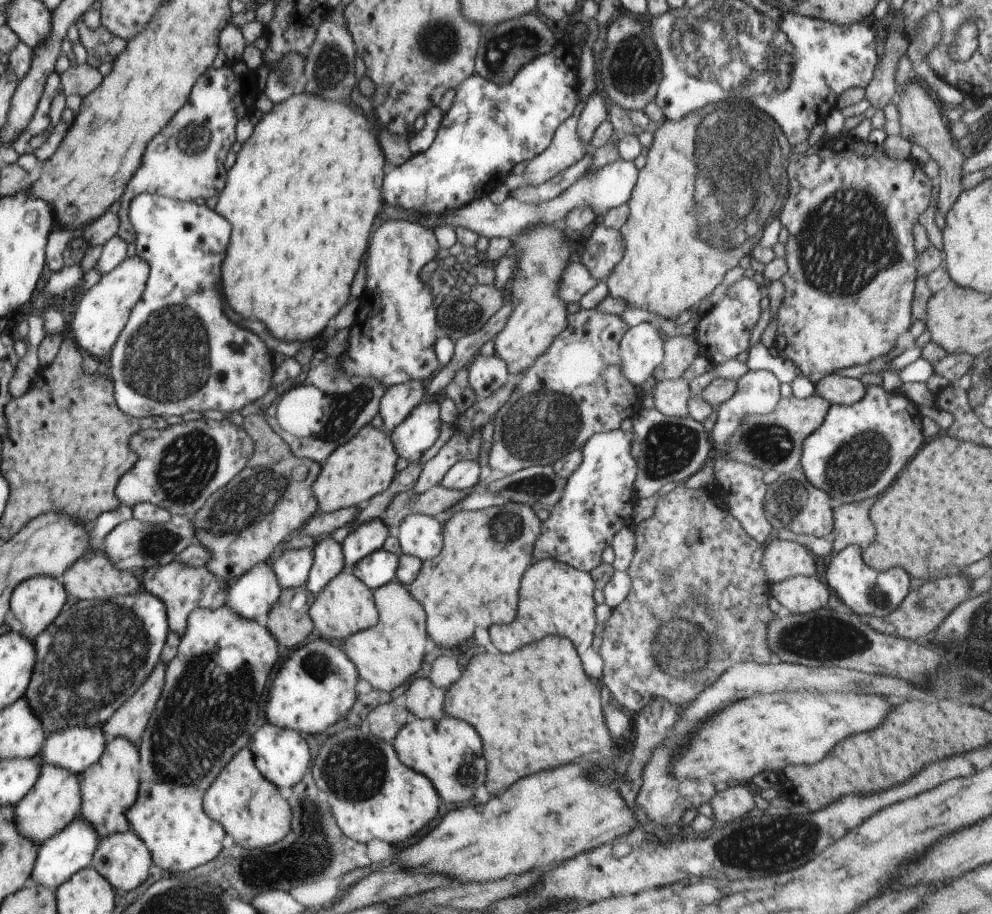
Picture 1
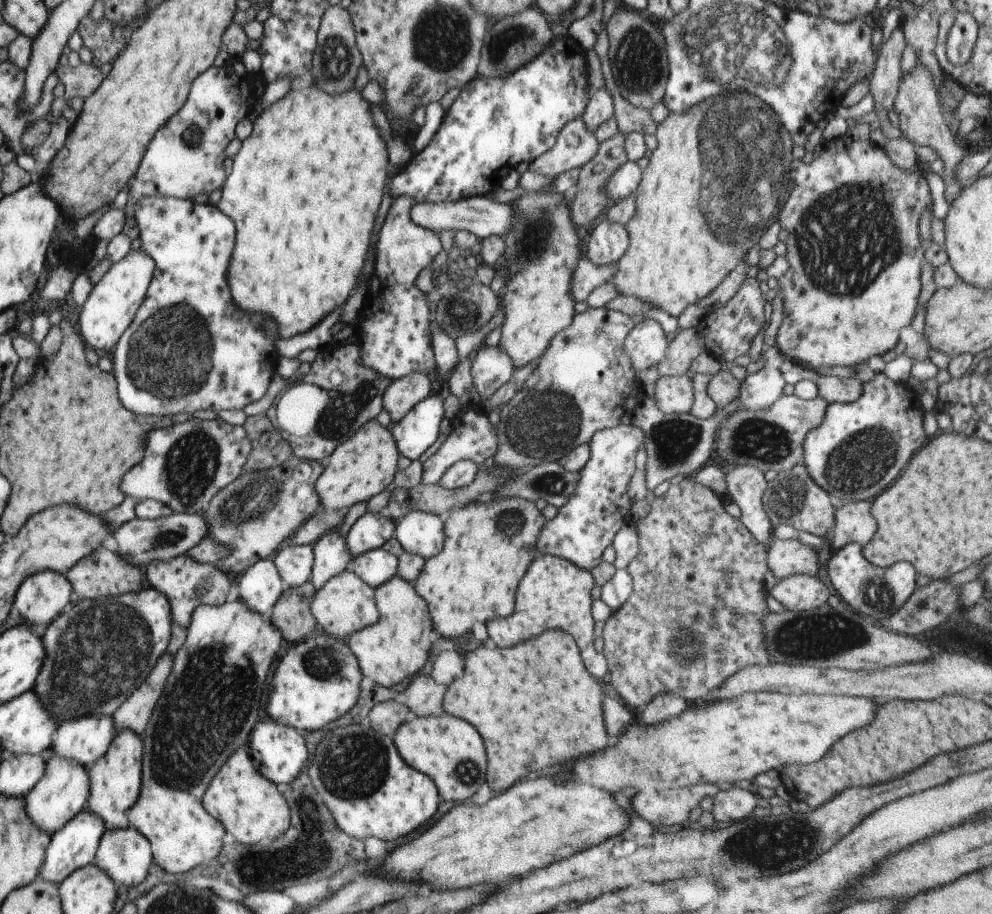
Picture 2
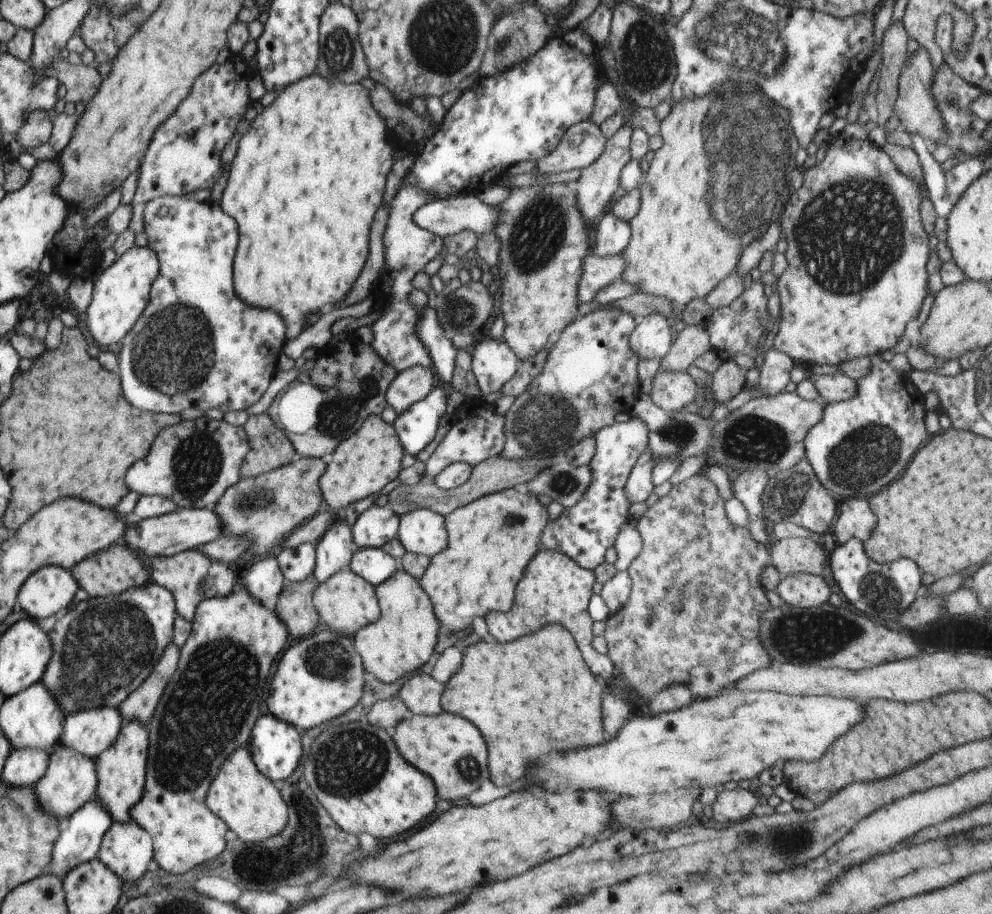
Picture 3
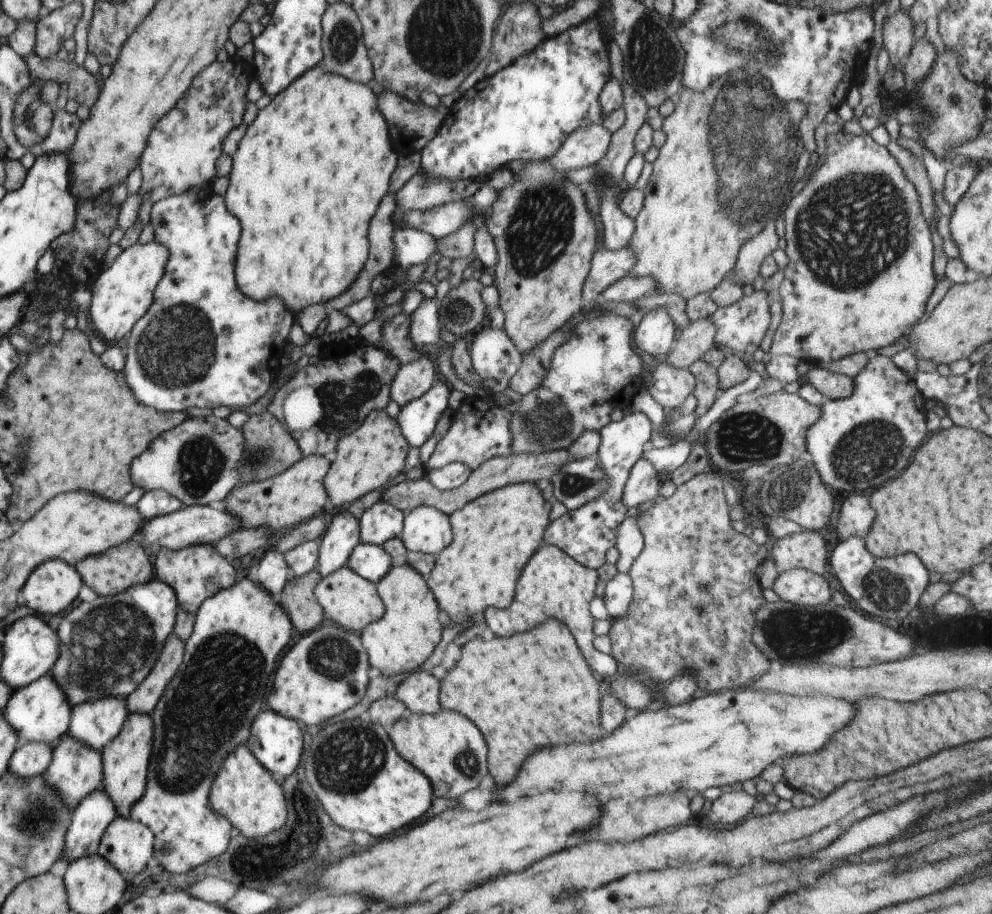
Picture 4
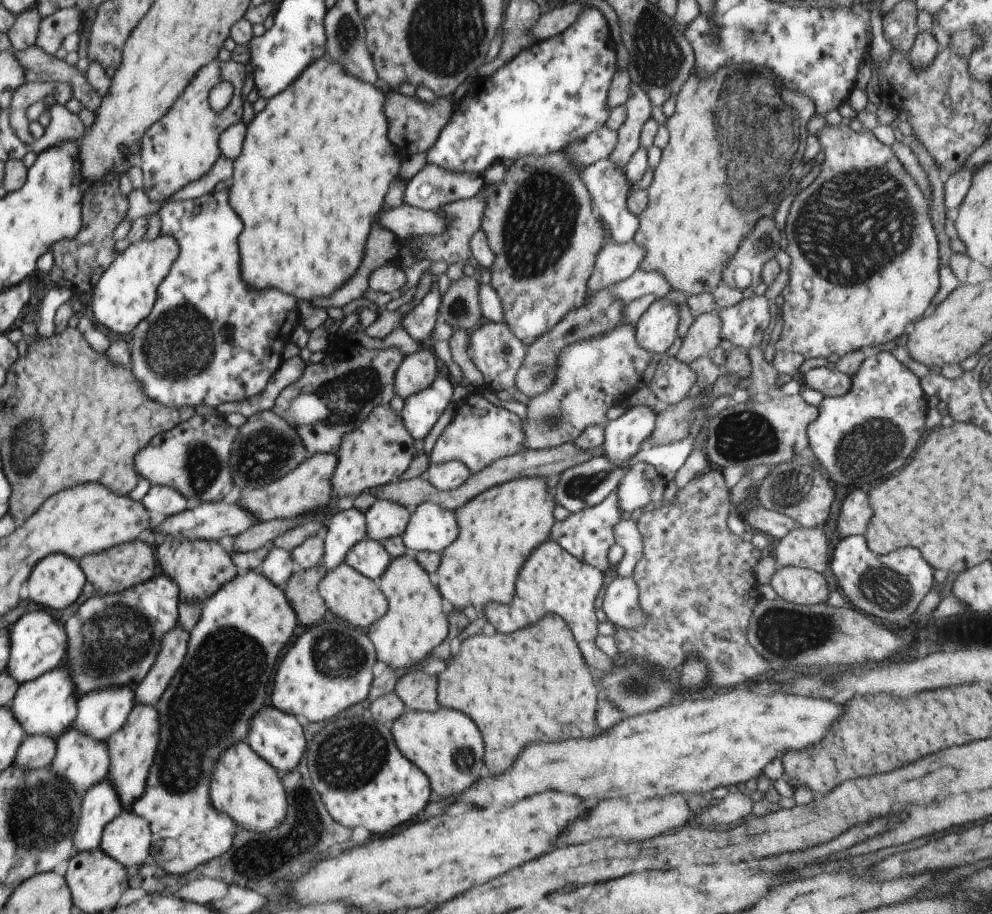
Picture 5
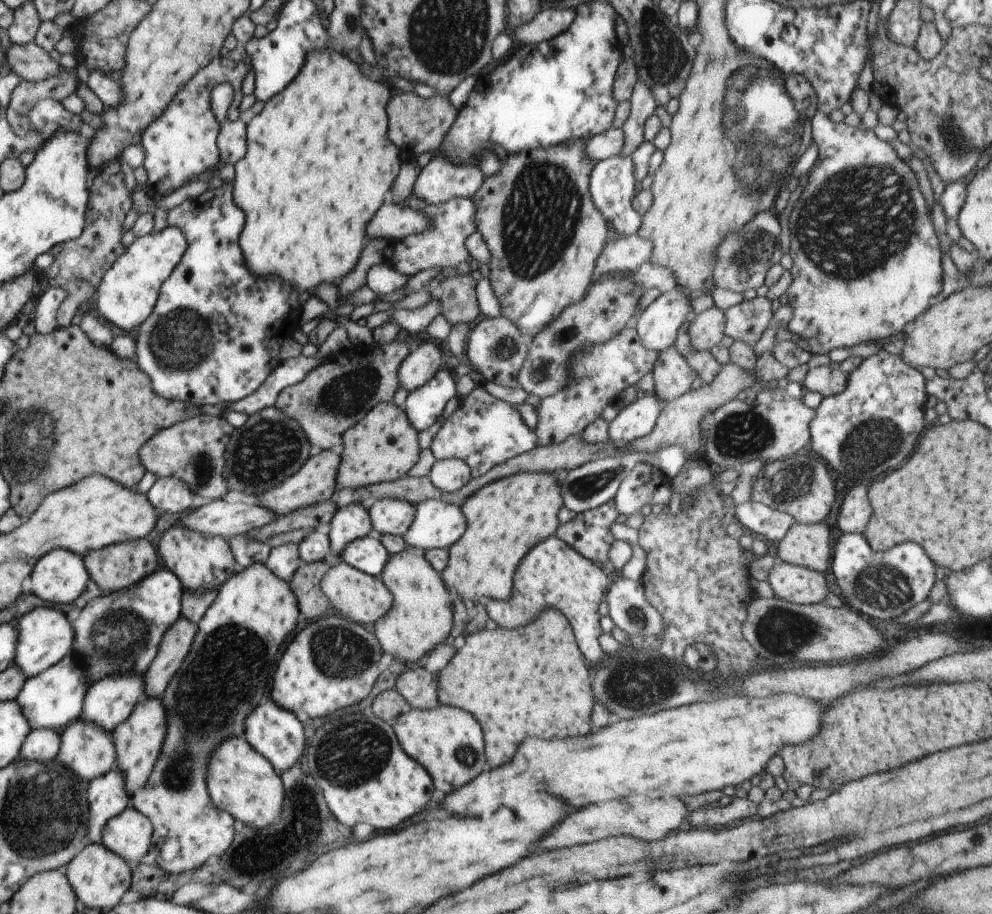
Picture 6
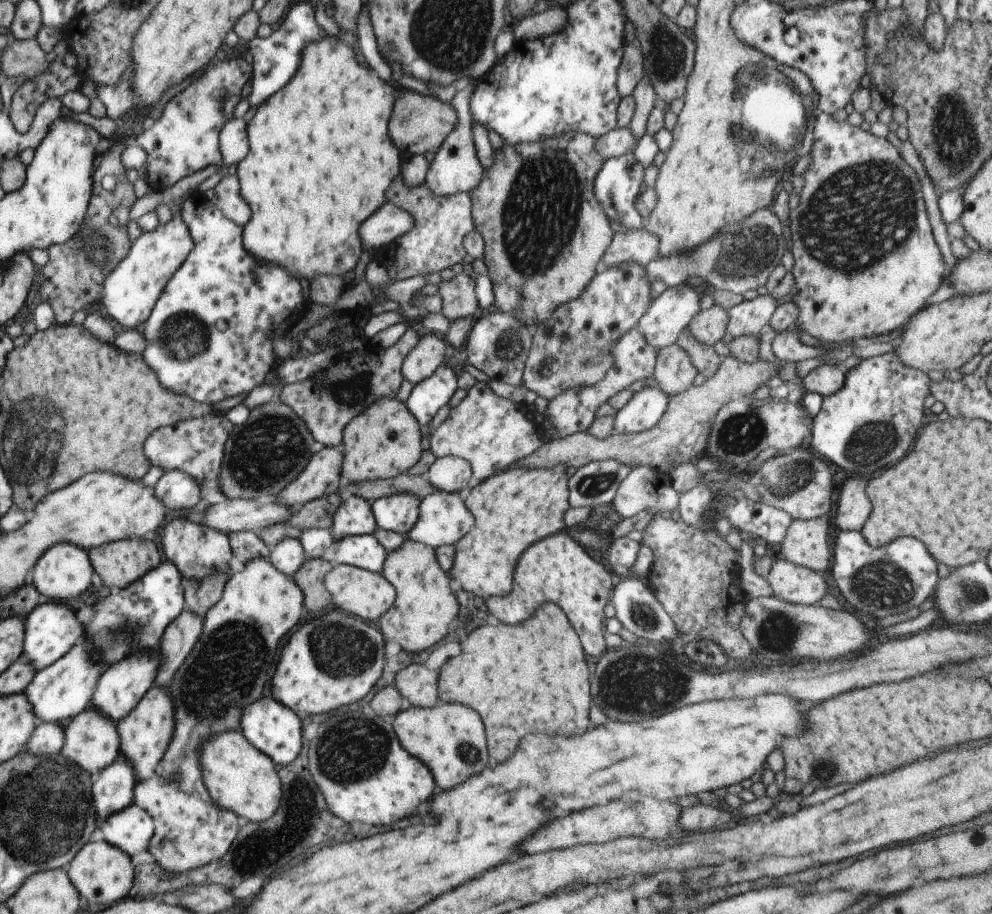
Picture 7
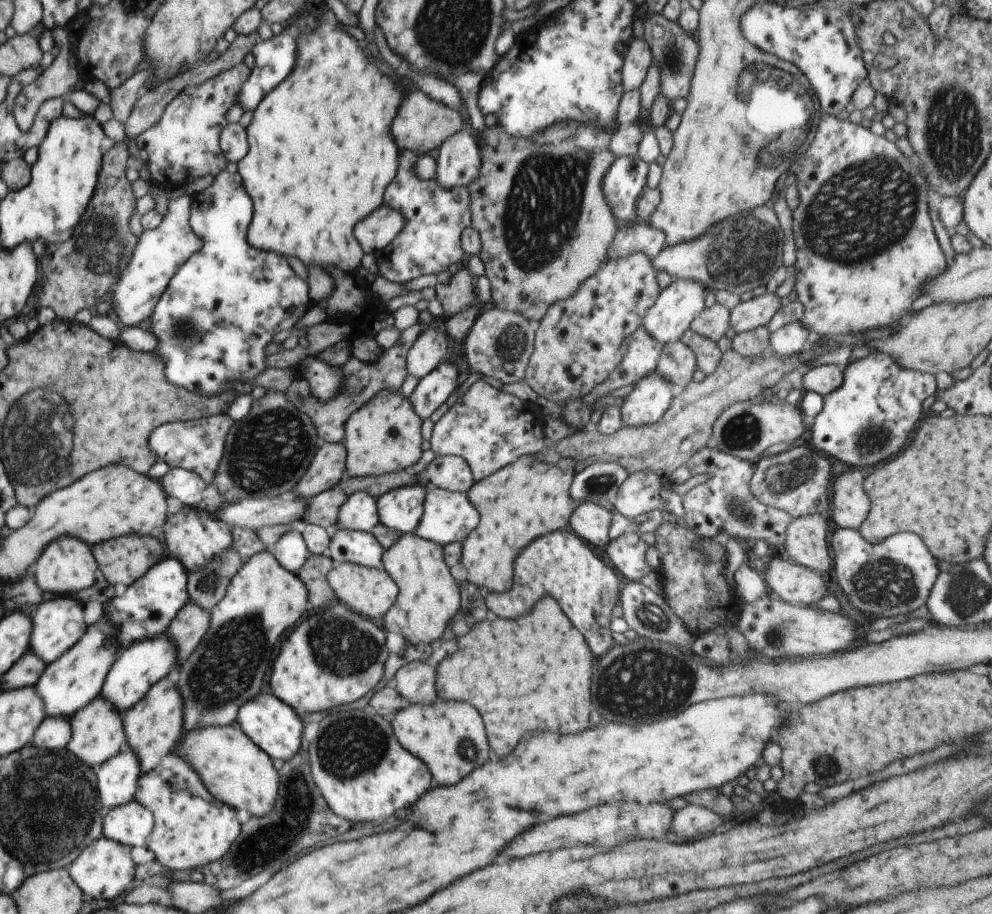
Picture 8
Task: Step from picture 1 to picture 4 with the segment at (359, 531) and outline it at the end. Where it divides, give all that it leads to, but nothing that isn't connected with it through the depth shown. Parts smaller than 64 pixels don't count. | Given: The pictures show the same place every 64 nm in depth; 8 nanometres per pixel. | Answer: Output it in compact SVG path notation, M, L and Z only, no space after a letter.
M384 500L376 502L359 518L361 542L383 545L387 540L399 537L405 515Z

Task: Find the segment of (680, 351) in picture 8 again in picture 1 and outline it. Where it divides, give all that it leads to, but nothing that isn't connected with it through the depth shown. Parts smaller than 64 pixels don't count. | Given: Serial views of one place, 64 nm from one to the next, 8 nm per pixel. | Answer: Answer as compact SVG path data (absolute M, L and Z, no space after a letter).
M684 377L658 381L653 390L655 407L667 417L688 417L691 387Z

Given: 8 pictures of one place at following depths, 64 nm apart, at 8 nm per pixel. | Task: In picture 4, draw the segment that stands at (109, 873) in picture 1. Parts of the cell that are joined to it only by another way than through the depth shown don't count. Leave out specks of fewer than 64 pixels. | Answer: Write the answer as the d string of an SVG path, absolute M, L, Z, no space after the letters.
M117 815L106 827L97 853L111 861L130 880L147 867L155 851L148 825Z

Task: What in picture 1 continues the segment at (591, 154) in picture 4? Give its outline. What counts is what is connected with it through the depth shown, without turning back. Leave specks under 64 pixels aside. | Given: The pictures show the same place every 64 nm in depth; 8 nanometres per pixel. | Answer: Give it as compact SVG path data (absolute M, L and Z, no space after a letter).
M577 107L573 116L556 128L550 146L532 158L522 174L511 172L507 176L503 183L510 191L528 186L532 188L540 186L586 156L586 150L590 146L584 144L576 132L580 109L581 107Z

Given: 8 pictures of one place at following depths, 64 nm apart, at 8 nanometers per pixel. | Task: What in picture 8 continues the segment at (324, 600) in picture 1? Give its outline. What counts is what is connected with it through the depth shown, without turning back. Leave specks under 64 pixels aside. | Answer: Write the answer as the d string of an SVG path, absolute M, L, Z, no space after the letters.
M356 563L335 564L327 572L328 584L335 592L336 600L349 606L363 617L381 622L383 616L394 606L399 588L384 568L370 568Z

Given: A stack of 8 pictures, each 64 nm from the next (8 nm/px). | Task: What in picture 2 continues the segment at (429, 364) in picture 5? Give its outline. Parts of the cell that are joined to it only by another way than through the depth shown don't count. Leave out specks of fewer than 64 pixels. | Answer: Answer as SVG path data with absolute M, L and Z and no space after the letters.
M413 372L393 380L383 394L383 408L391 416L392 424L398 422L411 408L432 392L433 376L425 372Z

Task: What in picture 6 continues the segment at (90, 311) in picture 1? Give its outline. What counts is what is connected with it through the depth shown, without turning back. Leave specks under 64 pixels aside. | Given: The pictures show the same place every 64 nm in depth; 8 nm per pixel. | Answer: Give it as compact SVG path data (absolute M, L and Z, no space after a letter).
M168 225L154 234L138 237L116 260L100 284L96 308L108 324L135 333L150 318L160 287L186 254L187 246L187 236L179 226Z

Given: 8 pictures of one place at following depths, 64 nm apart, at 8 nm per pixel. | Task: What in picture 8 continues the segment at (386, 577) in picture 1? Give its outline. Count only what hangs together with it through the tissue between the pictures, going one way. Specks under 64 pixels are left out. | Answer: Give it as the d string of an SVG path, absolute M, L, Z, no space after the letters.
M335 528L330 533L327 555L339 563L356 563L370 568L383 568L385 548L371 532Z

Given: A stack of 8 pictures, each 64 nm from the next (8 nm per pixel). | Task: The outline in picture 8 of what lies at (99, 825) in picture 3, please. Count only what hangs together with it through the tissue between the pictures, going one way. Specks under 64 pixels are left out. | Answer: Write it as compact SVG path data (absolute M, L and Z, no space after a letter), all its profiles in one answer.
M130 746L124 747L114 758L96 768L96 774L100 774L98 792L106 811L134 800L142 773L138 755Z

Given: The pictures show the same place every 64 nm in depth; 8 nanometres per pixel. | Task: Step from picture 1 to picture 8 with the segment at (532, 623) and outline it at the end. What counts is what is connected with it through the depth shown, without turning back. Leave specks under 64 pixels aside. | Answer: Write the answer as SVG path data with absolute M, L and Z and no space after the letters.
M570 528L555 530L535 538L514 559L514 584L508 592L490 592L486 604L492 612L504 618L518 618L532 610L542 596L556 598L572 624L584 634L594 654L608 652L616 643L612 640L610 621L612 608L619 604L620 580L616 570L604 564L587 541Z

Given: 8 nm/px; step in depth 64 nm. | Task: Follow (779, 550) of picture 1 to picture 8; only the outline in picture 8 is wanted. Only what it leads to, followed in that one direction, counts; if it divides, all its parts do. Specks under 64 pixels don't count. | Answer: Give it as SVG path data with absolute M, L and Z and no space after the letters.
M811 514L792 520L788 525L784 556L819 574L833 568L828 550L828 519L823 514Z

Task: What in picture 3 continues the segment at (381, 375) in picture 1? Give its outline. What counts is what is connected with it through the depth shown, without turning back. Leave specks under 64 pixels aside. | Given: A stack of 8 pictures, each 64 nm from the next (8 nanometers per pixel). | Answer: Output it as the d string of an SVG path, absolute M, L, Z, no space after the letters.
M410 183L402 184L391 200L391 213L383 236L385 268L370 292L373 303L372 312L382 306L381 311L385 313L370 326L374 331L374 341L370 347L377 352L381 359L385 360L385 363L389 364L389 367L394 367L398 373L416 365L432 366L430 353L415 334L419 313L408 304L408 295L414 288L411 281L415 274L424 270L425 266L433 258L436 258L444 246L443 238L421 229L412 220L412 215L416 210L432 201L436 200L430 193L422 191L420 187Z

